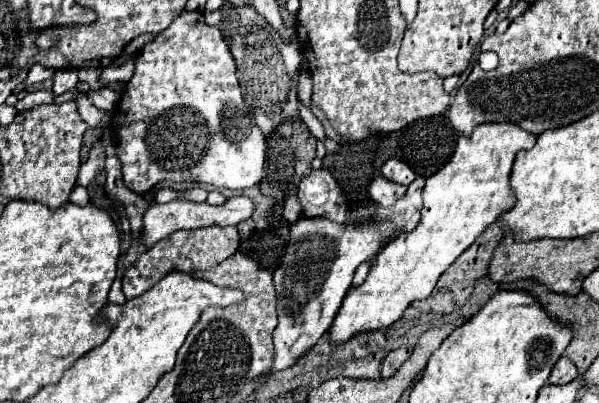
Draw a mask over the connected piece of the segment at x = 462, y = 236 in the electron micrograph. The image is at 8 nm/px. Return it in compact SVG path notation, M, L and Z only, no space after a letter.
M485 123L475 127L471 137L459 137L457 143L453 145L453 151L447 157L445 151L445 161L439 165L441 169L435 175L429 175L425 181L423 189L423 207L421 207L421 219L413 231L399 233L395 239L391 239L383 251L377 255L377 261L373 263L365 283L361 287L349 289L341 309L331 325L331 341L335 345L345 343L349 337L361 331L373 331L381 327L389 327L395 323L403 311L407 309L409 303L427 299L431 291L435 289L437 279L441 273L477 239L477 235L491 225L503 211L511 209L511 203L515 203L509 187L509 173L511 173L511 163L515 159L515 153L521 149L531 149L535 145L535 135L523 131L521 127L515 127L511 123Z

